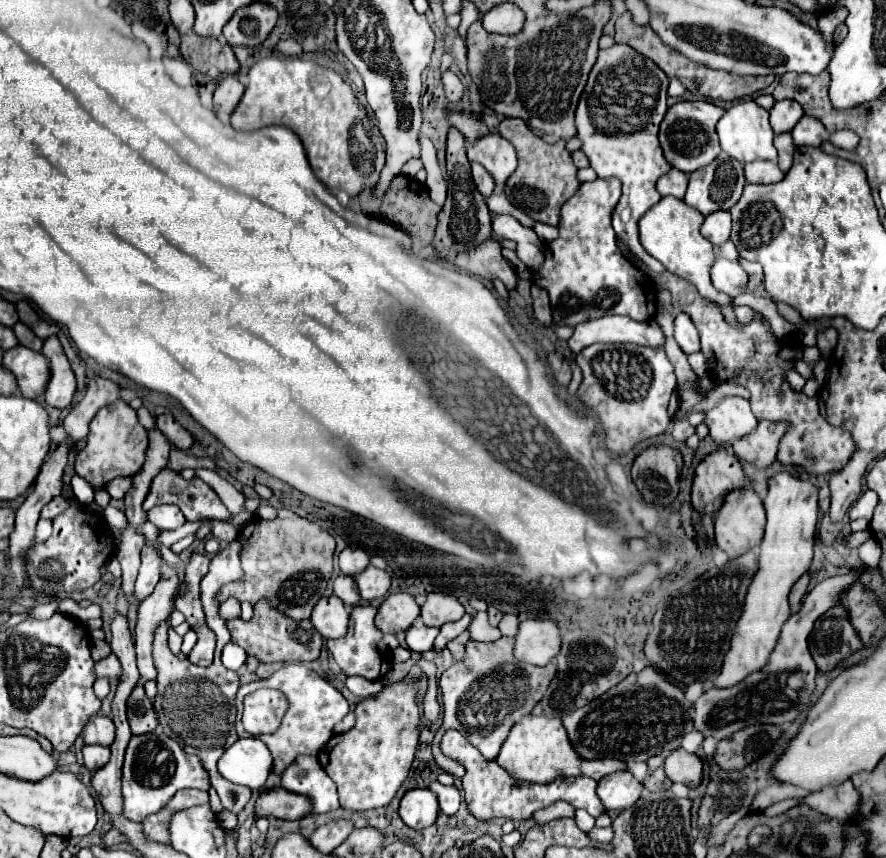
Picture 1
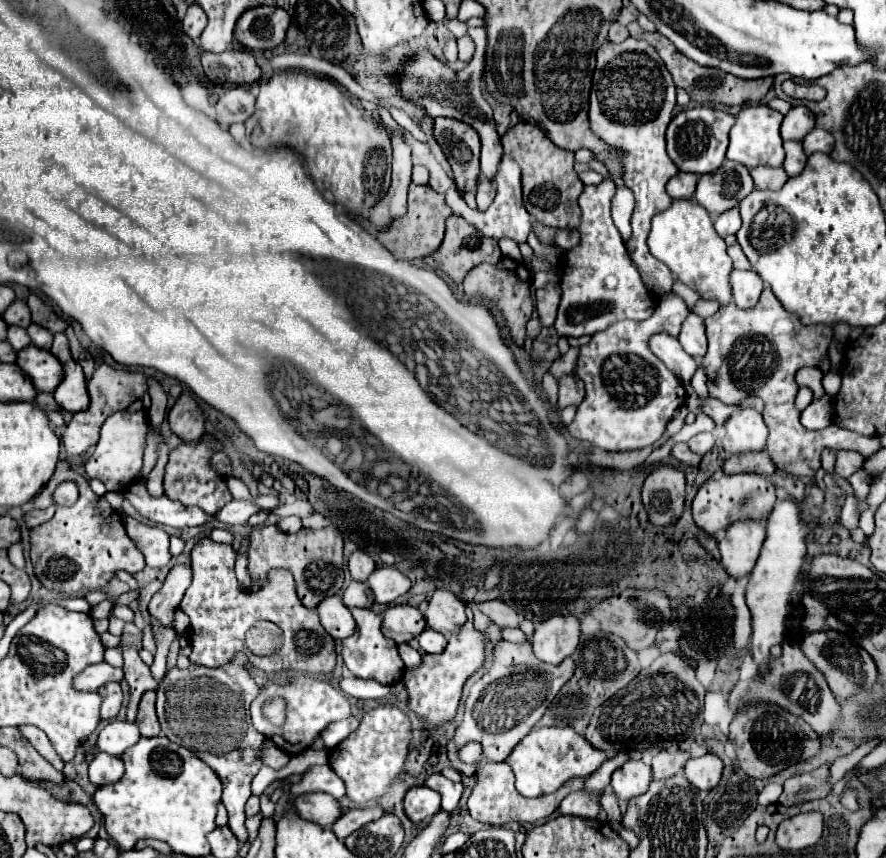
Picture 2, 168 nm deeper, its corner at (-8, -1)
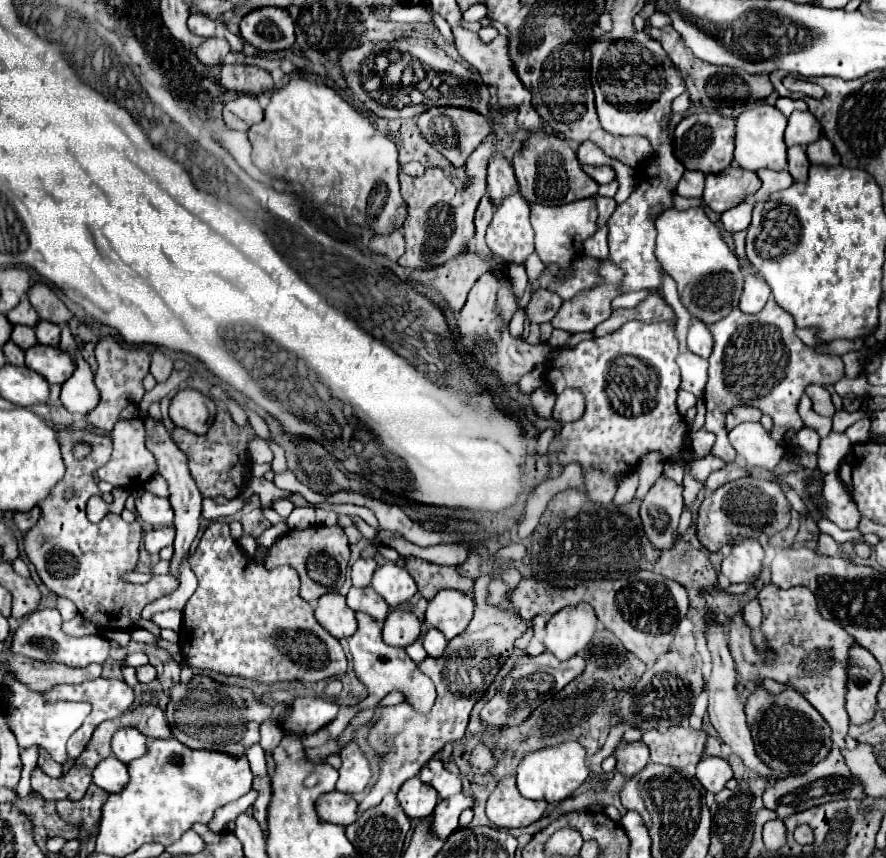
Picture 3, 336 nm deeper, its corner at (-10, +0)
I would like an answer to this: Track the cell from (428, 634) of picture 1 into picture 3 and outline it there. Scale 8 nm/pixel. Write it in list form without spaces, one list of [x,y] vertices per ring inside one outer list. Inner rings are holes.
[[[431,628],[423,636],[423,648],[427,650],[429,656],[441,656],[445,652],[445,648],[447,648],[447,638],[437,628]]]

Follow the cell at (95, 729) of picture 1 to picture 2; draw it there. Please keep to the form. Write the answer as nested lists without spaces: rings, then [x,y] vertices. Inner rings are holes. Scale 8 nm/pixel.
[[[115,719],[101,729],[101,733],[97,737],[97,749],[119,757],[129,745],[135,745],[139,737],[141,735],[139,735],[139,729],[135,723]]]

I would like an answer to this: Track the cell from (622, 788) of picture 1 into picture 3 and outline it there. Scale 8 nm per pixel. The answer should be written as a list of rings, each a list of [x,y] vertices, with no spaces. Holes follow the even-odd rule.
[[[621,740],[615,748],[617,770],[631,778],[635,772],[641,772],[649,762],[649,748],[643,742],[625,742]]]

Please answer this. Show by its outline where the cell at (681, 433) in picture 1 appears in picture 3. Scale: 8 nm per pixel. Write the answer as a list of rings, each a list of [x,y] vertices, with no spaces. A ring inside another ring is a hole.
[[[697,430],[697,432],[691,432],[689,436],[689,450],[691,450],[691,456],[707,456],[713,448],[713,442],[715,442],[715,436],[707,430]]]

